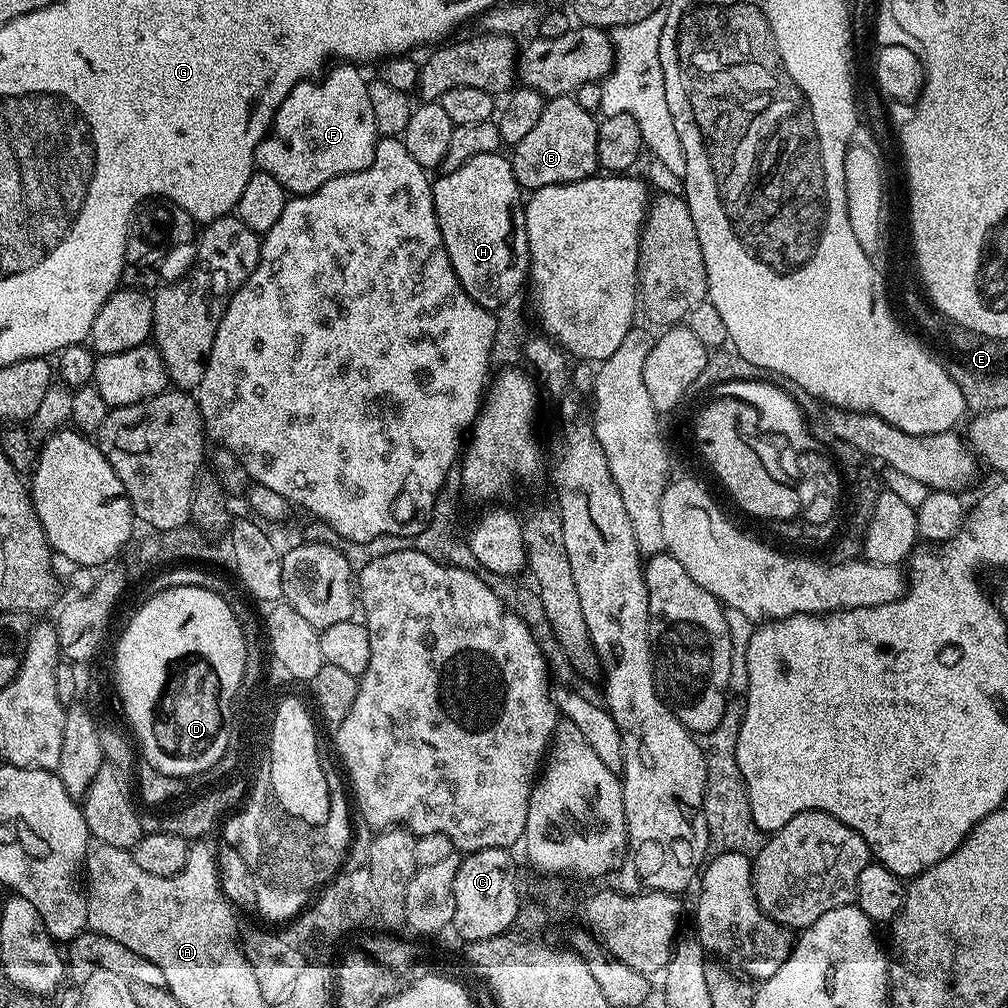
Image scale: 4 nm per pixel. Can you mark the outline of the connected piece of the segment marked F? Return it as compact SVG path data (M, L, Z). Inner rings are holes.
M340 62L319 78L294 86L278 106L268 135L256 147L255 167L270 178L278 178L292 196L310 194L330 178L361 172L374 162L378 133L370 107L369 81L356 68L355 63Z

